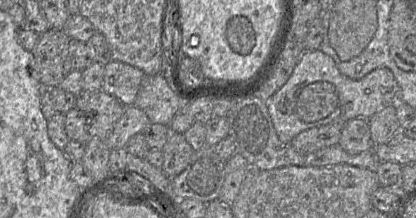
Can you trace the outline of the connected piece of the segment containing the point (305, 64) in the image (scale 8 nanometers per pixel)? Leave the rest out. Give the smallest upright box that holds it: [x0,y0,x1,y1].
[266,50,398,143]

